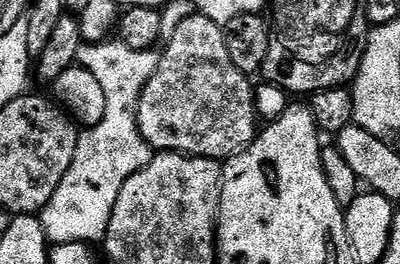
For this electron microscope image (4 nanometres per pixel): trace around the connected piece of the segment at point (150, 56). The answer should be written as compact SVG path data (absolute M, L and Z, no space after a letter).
M119 41L84 43L81 46L79 66L89 70L102 87L102 91L106 95L106 113L102 121L87 128L81 134L78 149L74 153L74 161L70 165L70 169L66 169L66 177L62 177L54 197L44 206L43 211L39 212L38 218L42 229L48 234L49 240L53 244L86 243L96 245L104 240L110 225L110 217L114 213L114 201L118 201L118 193L122 193L122 185L126 185L126 181L131 175L141 171L152 160L154 152L140 132L140 126L136 120L136 106L140 100L142 89L150 81L150 77L154 77L157 58L155 50L132 51L130 45Z

